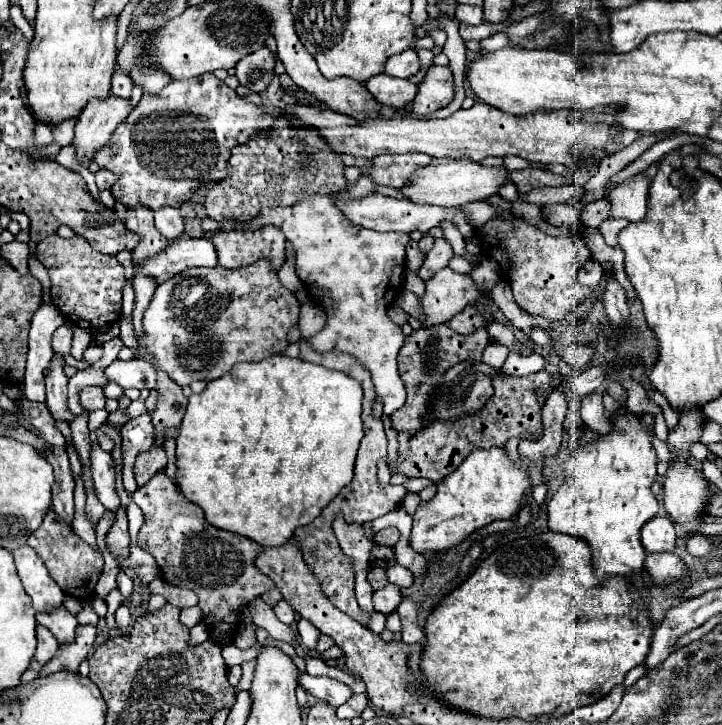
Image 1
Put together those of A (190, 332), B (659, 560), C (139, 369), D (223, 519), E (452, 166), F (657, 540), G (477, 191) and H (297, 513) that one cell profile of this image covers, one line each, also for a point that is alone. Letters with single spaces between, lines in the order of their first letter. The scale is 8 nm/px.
A
B
C
D H
E G
F

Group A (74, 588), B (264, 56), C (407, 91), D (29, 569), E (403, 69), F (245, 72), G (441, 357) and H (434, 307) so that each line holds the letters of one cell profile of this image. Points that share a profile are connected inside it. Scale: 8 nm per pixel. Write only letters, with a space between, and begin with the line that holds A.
A
B F
C
D
E
G
H

